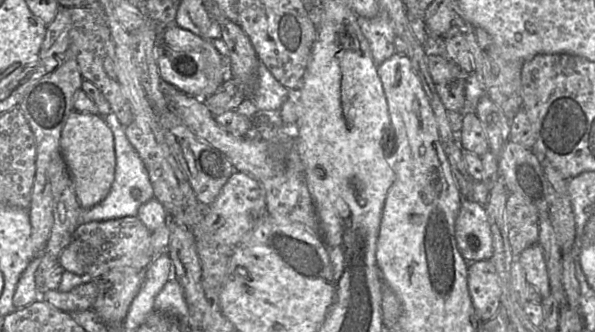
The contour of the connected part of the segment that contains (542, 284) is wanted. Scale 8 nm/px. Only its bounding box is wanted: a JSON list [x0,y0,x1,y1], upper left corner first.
[517,244,551,299]

